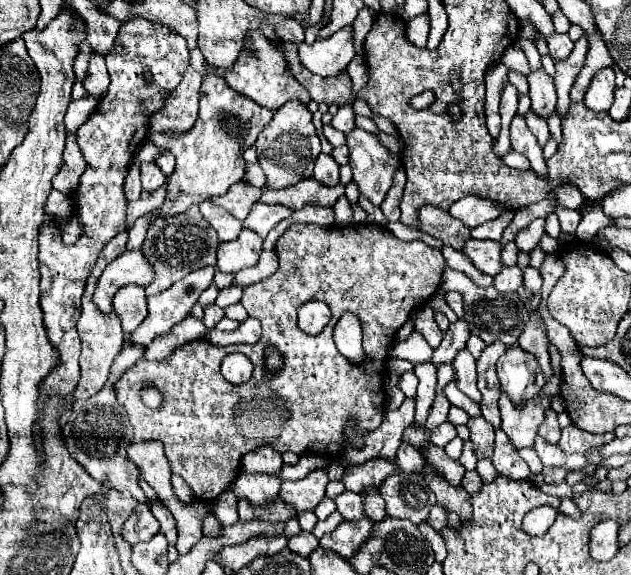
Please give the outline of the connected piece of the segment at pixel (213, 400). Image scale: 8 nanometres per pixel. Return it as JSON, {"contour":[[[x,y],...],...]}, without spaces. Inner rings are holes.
{"contour":[[[371,222],[351,224],[351,226],[337,226],[337,224],[335,224],[335,226],[329,226],[329,228],[319,226],[319,224],[291,224],[291,226],[287,228],[287,232],[277,240],[275,252],[277,252],[277,256],[279,256],[279,268],[277,268],[277,272],[275,272],[273,276],[269,276],[269,278],[265,278],[265,280],[261,280],[261,282],[257,282],[257,284],[253,284],[253,286],[249,286],[249,288],[243,288],[243,298],[241,298],[241,304],[243,304],[243,308],[247,310],[247,314],[253,316],[253,318],[257,318],[257,320],[261,322],[261,326],[263,326],[263,336],[261,336],[261,340],[259,340],[257,344],[253,344],[253,346],[243,346],[243,344],[239,344],[239,346],[215,346],[215,344],[207,342],[205,338],[193,340],[193,342],[187,342],[187,344],[183,344],[181,348],[177,348],[167,360],[161,360],[161,362],[139,360],[133,368],[129,368],[129,372],[125,372],[125,378],[121,378],[119,384],[115,386],[115,390],[117,390],[117,400],[119,400],[119,404],[127,410],[129,420],[131,420],[133,430],[135,430],[135,432],[133,432],[133,442],[145,442],[145,440],[159,440],[159,442],[163,442],[165,454],[167,454],[167,458],[169,458],[169,462],[171,462],[173,474],[179,474],[179,476],[193,488],[195,496],[197,496],[199,500],[203,500],[203,502],[213,502],[219,494],[223,494],[225,490],[229,490],[231,484],[233,484],[233,480],[235,480],[235,478],[239,476],[239,472],[241,472],[241,460],[243,460],[243,456],[245,456],[247,452],[259,450],[261,446],[271,446],[271,448],[277,450],[279,454],[283,454],[283,452],[295,452],[295,454],[313,452],[313,454],[321,454],[321,456],[329,456],[329,458],[331,458],[331,456],[339,456],[343,450],[347,450],[347,448],[351,448],[351,446],[363,446],[365,436],[367,436],[369,432],[377,430],[377,428],[383,424],[383,418],[385,418],[385,414],[387,414],[387,396],[385,396],[385,390],[383,390],[383,382],[385,382],[385,360],[387,360],[387,356],[389,356],[389,346],[393,346],[395,334],[397,334],[397,330],[401,328],[401,324],[403,324],[419,306],[423,306],[423,304],[439,290],[441,274],[443,274],[443,270],[445,270],[445,258],[443,258],[441,250],[431,248],[431,246],[427,246],[425,242],[401,242],[401,240],[397,240],[397,238],[393,236],[393,232],[389,232],[385,226],[377,226],[377,224],[371,224]],[[309,300],[327,302],[327,306],[331,308],[331,314],[333,314],[331,322],[329,322],[329,324],[323,328],[323,332],[317,334],[317,336],[307,336],[305,332],[301,332],[301,330],[297,328],[297,308],[299,308],[301,304],[309,302]],[[345,310],[355,312],[355,314],[361,318],[361,322],[363,322],[363,352],[365,352],[365,360],[363,360],[361,364],[353,364],[353,362],[345,360],[345,356],[339,354],[339,350],[335,348],[335,342],[333,342],[333,328],[335,328],[337,320],[341,318],[341,314],[343,314]],[[267,346],[273,346],[273,348],[277,348],[277,350],[281,352],[283,366],[279,368],[279,372],[271,372],[271,370],[267,368],[267,364],[265,364],[265,348],[267,348]],[[231,352],[241,352],[241,354],[245,354],[245,356],[253,362],[255,370],[253,370],[253,376],[251,376],[249,382],[235,386],[235,384],[229,384],[229,382],[221,376],[219,364],[221,364],[221,360],[223,360],[227,354],[231,354]],[[147,384],[153,386],[153,388],[159,388],[159,390],[163,392],[165,402],[163,402],[161,410],[149,410],[149,408],[143,406],[143,402],[141,402],[141,398],[139,398],[139,390],[143,390]],[[349,422],[353,422],[353,436],[347,436],[347,426],[349,426]]]}

